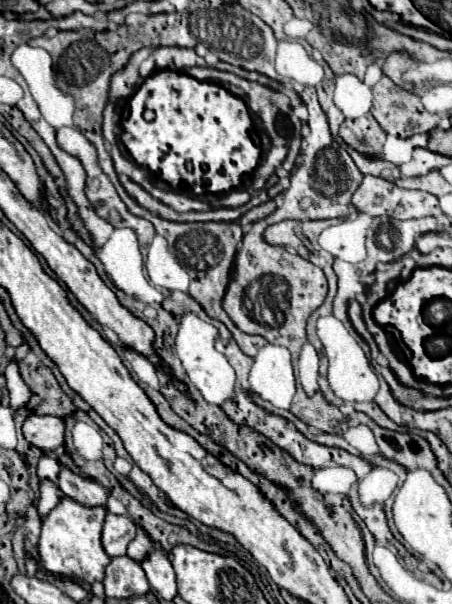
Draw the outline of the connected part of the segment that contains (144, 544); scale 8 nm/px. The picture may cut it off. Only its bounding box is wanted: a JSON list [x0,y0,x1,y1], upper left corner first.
[128,529,152,563]

